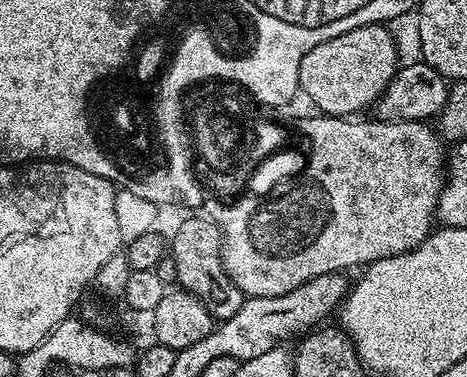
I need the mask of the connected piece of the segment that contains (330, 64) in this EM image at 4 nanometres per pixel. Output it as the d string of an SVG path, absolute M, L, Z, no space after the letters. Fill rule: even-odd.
M384 23L355 27L322 45L314 45L300 66L300 91L308 94L317 112L356 117L373 106L398 70L395 39Z

